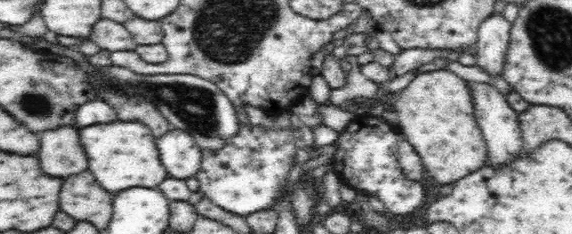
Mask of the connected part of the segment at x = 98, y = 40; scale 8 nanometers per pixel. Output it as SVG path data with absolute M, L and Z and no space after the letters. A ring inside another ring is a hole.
M103 17L101 22L94 26L92 34L88 38L94 41L100 48L110 52L121 50L134 52L137 45L123 24Z

